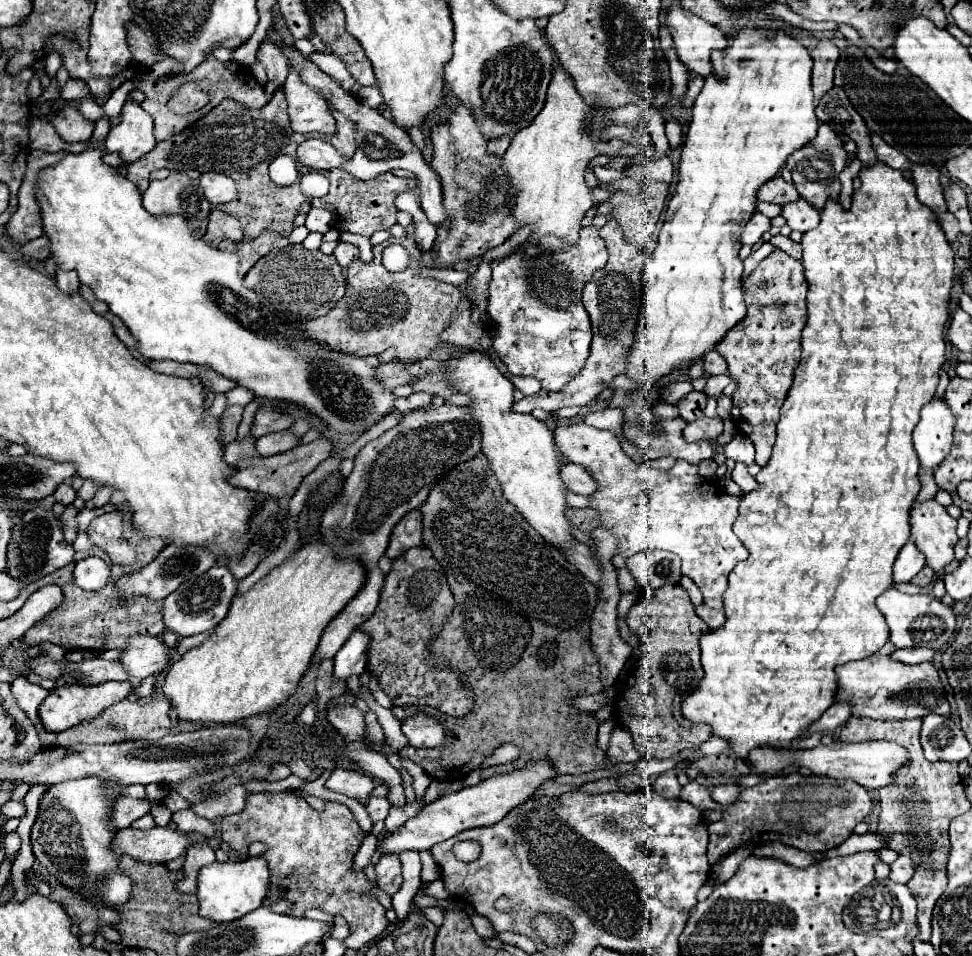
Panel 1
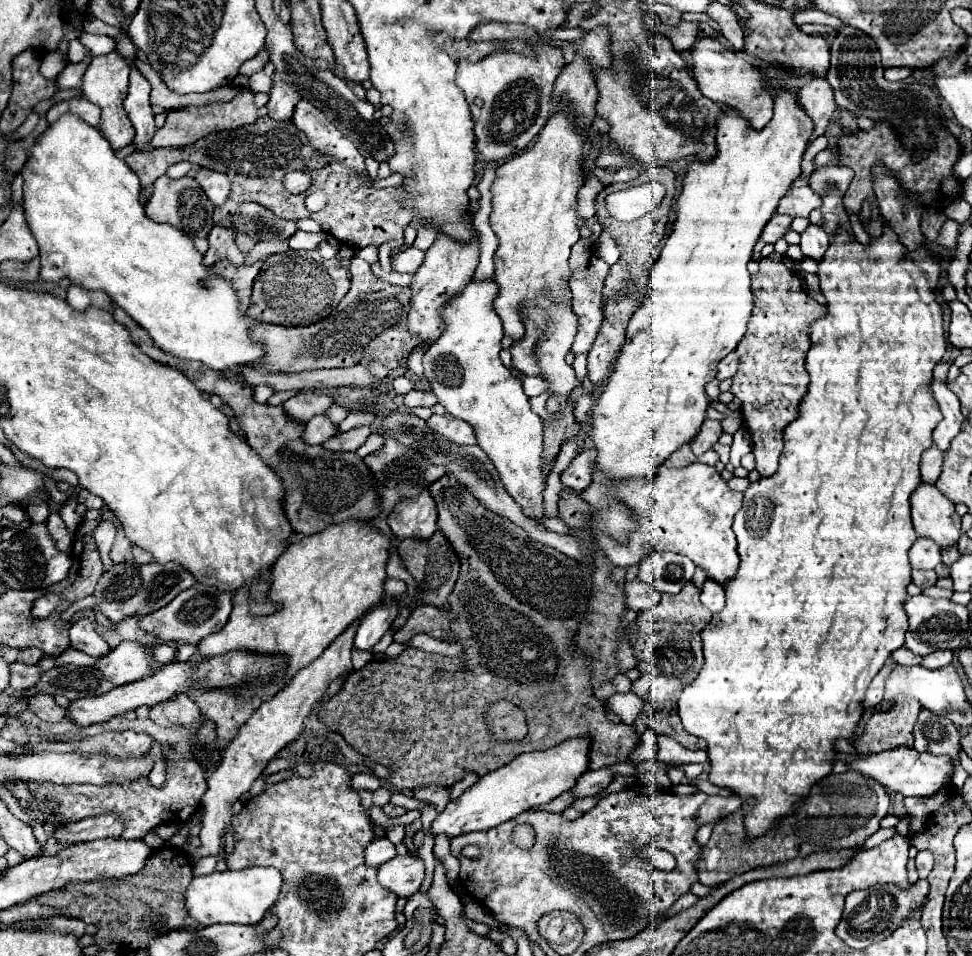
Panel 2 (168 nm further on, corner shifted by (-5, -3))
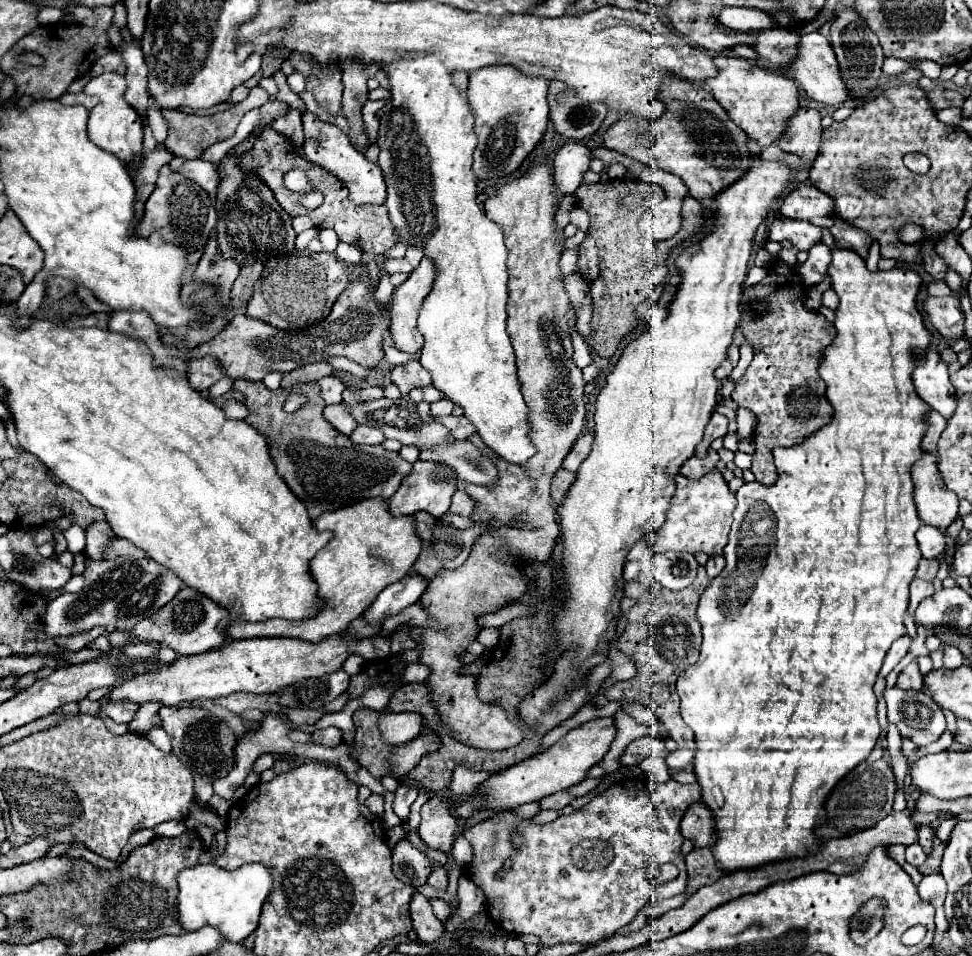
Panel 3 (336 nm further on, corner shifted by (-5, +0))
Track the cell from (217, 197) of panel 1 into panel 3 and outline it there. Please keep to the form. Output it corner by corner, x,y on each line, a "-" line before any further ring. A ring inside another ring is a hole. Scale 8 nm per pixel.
193,159
193,161
185,161
183,167
179,169
179,173
183,177
199,183
209,193
209,197
217,197
217,187
219,187
219,181
221,181
217,165
203,161
203,159

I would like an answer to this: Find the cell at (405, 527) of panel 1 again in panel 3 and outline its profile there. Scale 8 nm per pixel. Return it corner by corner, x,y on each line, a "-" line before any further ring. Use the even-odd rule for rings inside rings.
417,461
411,473
401,481
397,493
389,499
389,513
391,515
413,515
417,511
427,511
433,517
441,517
447,513
451,505
451,497
457,491
457,479
449,473
447,465
437,465
433,461

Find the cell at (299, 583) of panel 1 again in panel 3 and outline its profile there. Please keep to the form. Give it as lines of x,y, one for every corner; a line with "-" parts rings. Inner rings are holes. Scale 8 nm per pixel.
381,499
359,501
357,505
323,513
317,517
315,529
333,533
333,539
309,563
309,573
319,587
317,597
325,605
319,607
315,617
301,621
267,619
261,623
247,623
237,617
223,631
227,639
237,641
249,637
293,637
319,643
335,633
341,635
387,585
403,579
409,573
421,551
421,541
413,529
413,517
393,517
387,511
387,501

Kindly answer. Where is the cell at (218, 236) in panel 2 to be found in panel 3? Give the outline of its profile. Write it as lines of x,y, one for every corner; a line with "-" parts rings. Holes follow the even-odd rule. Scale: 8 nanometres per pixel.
211,235
205,245
203,257
195,267
195,279
205,283
217,283
221,293
225,293
225,301
227,301
237,273
239,273
239,263
231,257
225,257
219,249
217,237

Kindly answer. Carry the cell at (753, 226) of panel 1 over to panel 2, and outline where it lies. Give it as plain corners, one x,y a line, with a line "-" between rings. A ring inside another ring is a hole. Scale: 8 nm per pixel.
773,214
773,218
767,222
767,226
763,228
761,240
767,244
775,244
779,238
783,238
787,234
787,230
791,228
793,218
785,216
785,214

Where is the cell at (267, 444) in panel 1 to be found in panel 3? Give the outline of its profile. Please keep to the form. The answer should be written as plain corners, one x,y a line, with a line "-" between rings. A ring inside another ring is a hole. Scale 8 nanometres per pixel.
329,405
329,407
325,407
323,415
343,435
351,435
353,429
357,427
357,421
353,419
353,415
343,405

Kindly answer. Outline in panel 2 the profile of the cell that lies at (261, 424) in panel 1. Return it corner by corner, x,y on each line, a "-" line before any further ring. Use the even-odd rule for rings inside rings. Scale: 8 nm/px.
301,392
293,398
289,398
283,408
289,416
301,422
309,422
317,414
325,414
329,406
333,404
333,398
327,394
317,394
317,392

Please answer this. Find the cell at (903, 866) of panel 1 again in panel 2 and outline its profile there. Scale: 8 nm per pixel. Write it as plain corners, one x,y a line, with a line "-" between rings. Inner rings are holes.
929,850
917,852
915,864
917,864
917,870
919,870
919,878
927,878
929,872
933,870
933,854

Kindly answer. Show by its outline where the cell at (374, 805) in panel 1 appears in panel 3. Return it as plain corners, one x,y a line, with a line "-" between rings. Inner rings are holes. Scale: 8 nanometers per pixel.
401,783
399,787
397,787
397,791
395,791
395,801
393,801
393,811
395,811
395,815
401,819
401,821
405,821
407,817
409,817
409,807
411,807
411,803
417,799
417,787
413,787
413,785
409,785
409,783

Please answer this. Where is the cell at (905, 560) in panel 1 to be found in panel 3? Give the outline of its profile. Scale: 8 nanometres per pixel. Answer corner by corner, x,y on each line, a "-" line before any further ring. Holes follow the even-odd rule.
929,525
919,527
917,543
919,543
921,553
923,553
925,559
937,559
947,547
943,533
939,529
935,529
935,527
929,527

